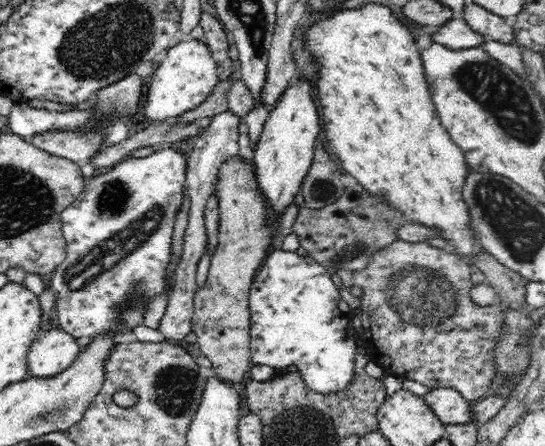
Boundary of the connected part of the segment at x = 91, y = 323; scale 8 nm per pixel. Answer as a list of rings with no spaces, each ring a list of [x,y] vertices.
[[[173,145],[172,147],[163,148],[159,151],[154,151],[149,156],[142,158],[135,158],[128,156],[123,161],[119,161],[112,167],[111,171],[105,172],[95,177],[87,179],[83,192],[80,192],[71,204],[67,205],[67,208],[63,209],[61,215],[62,235],[66,240],[66,256],[55,268],[55,270],[49,275],[51,280],[50,288],[55,297],[53,306],[53,324],[65,329],[71,333],[75,338],[82,338],[84,336],[93,336],[93,333],[98,331],[107,321],[108,312],[111,306],[121,301],[126,301],[126,298],[136,297],[139,293],[143,293],[146,296],[159,296],[165,288],[174,286],[174,279],[167,279],[167,266],[171,262],[171,240],[173,240],[173,226],[175,226],[175,217],[181,204],[183,204],[183,188],[186,185],[186,170],[188,164],[188,157],[185,146]]]

